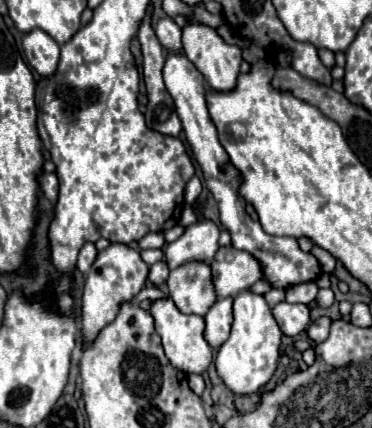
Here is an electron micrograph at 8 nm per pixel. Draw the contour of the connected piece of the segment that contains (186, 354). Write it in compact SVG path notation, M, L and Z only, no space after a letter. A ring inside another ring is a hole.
M170 298L156 300L150 308L150 314L154 316L156 332L162 338L162 346L170 364L184 374L204 374L212 362L212 350L204 338L204 320L200 316L182 314Z

